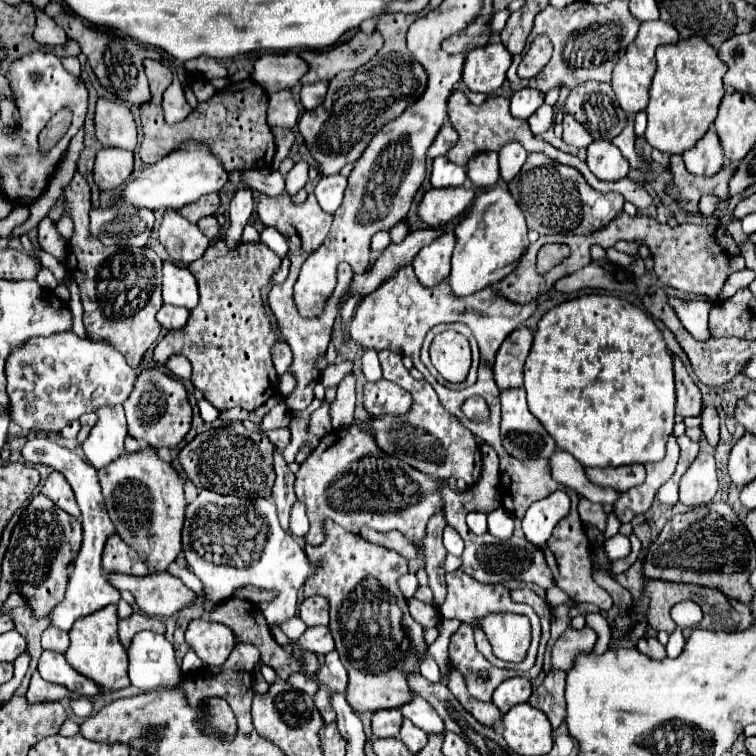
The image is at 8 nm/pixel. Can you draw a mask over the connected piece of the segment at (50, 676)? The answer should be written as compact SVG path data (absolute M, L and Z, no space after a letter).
M43 652L39 658L39 674L45 682L65 686L71 692L77 692L79 696L91 698L97 696L99 690L89 682L89 678L77 674L65 660L63 654L53 654L53 652Z

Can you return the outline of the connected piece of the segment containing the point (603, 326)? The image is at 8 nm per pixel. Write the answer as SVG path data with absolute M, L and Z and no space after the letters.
M589 294L579 296L575 300L567 300L555 308L551 308L537 324L533 348L525 362L525 392L527 392L527 404L529 410L539 422L545 426L545 430L553 436L559 450L565 450L573 454L585 468L587 466L623 466L623 464L647 464L657 462L665 456L665 442L667 436L673 432L673 418L675 418L675 386L673 386L673 360L669 356L669 350L665 346L665 340L661 332L657 330L655 322L637 306L631 302L617 298L617 296L605 296L605 294Z

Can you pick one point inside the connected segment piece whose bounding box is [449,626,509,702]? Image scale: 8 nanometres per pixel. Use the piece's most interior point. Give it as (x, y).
(481, 678)

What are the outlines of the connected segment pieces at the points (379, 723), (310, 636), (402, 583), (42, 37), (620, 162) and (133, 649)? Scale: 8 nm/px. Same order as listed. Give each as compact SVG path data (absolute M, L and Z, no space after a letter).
M381 710L373 714L373 734L377 738L399 736L403 716L399 710Z
M327 626L307 628L305 634L303 634L295 644L305 646L305 650L309 650L309 652L313 652L313 654L321 654L321 656L325 656L327 652L331 652L331 650L335 648L331 630L329 630Z
M405 574L405 576L399 578L399 590L401 590L401 594L405 596L405 600L411 600L411 598L415 596L417 586L419 586L419 584L417 584L415 574Z
M37 12L37 28L33 32L33 38L43 46L65 46L67 34L63 28L59 28L47 14Z
M595 140L587 148L587 166L599 180L617 182L627 176L629 162L609 140Z
M143 630L133 636L127 648L129 680L143 692L155 690L159 684L177 686L183 674L175 664L173 646L165 634Z

